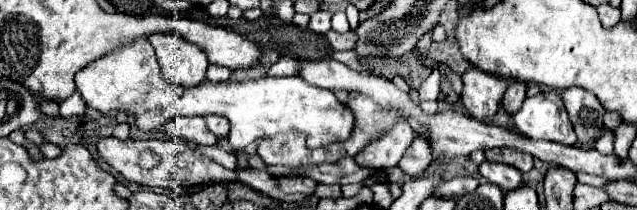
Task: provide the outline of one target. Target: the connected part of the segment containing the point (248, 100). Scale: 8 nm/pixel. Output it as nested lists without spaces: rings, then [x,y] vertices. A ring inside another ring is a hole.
[[[139,39],[133,45],[105,55],[81,69],[75,75],[75,83],[87,107],[101,113],[135,113],[135,123],[143,131],[159,129],[167,119],[179,115],[223,115],[231,123],[227,139],[233,151],[241,151],[247,145],[265,137],[275,137],[277,133],[305,133],[309,149],[345,143],[353,135],[353,111],[331,91],[311,87],[299,77],[261,77],[243,83],[205,81],[193,89],[183,89],[165,81],[159,73],[161,69],[153,47],[147,39]]]

